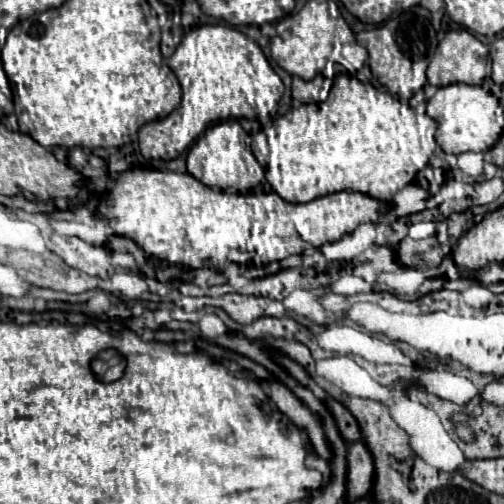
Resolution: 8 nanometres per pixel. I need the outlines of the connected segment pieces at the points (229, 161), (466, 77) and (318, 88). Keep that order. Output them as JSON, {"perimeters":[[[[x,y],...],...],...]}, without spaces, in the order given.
{"perimeters":[[[[237,120],[219,122],[214,128],[208,128],[188,150],[186,169],[196,180],[210,188],[220,188],[230,193],[250,191],[265,179],[264,168],[258,163],[251,148],[240,138],[240,132],[246,132]]],[[[452,30],[438,44],[432,62],[428,64],[426,76],[432,86],[446,86],[456,82],[480,86],[482,80],[486,78],[486,68],[488,68],[488,48],[484,46],[484,42],[480,42],[476,36],[472,36],[466,30]]],[[[322,75],[316,76],[310,82],[298,76],[293,77],[292,98],[302,104],[320,103],[328,98],[333,80]]]]}

